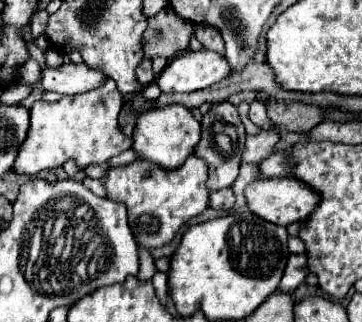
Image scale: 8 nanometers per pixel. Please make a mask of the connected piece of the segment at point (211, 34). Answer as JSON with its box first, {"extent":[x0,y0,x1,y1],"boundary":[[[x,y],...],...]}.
{"extent":[197,25,225,55],"boundary":[[[198,25],[197,28],[197,39],[201,41],[201,45],[209,51],[215,51],[219,55],[225,55],[225,43],[223,43],[223,37],[221,33],[215,29],[215,27],[210,27],[210,25]]]}

